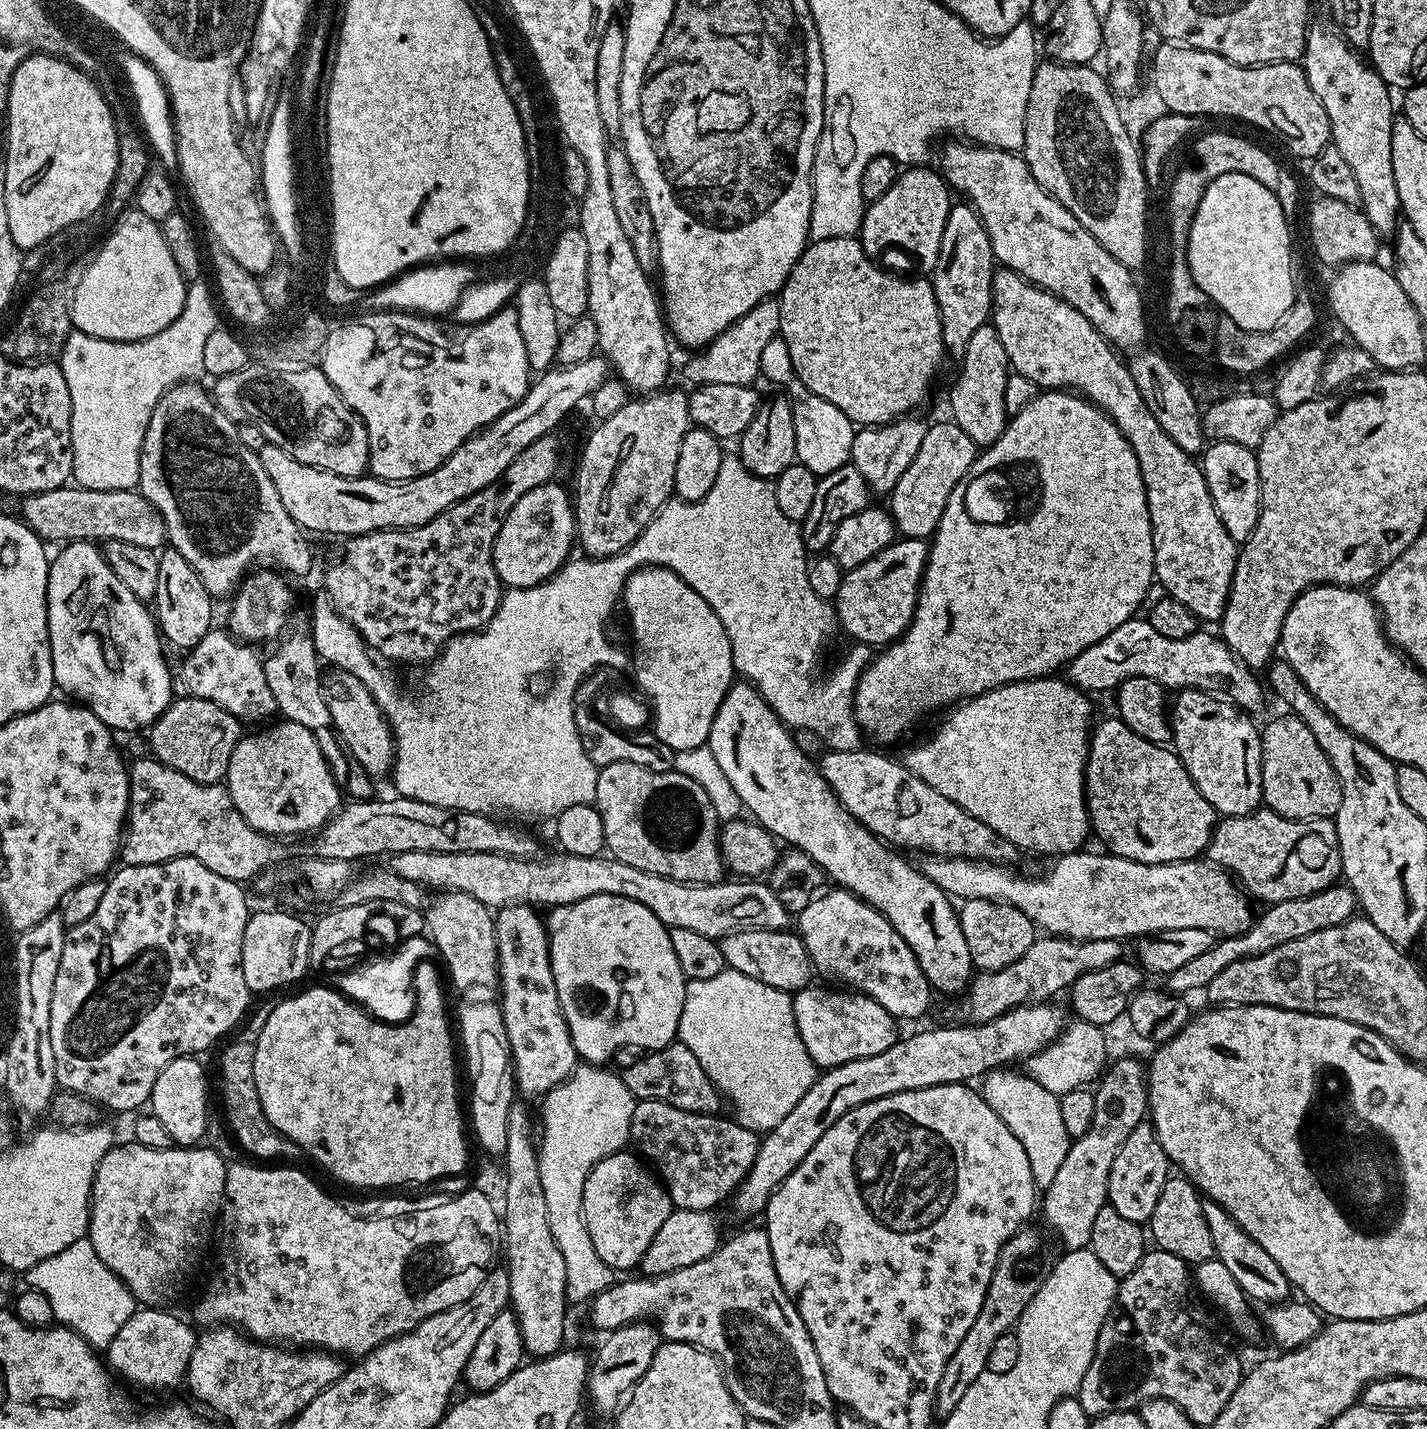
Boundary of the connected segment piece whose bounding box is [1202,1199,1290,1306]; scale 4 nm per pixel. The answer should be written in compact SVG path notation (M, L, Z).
M1205 1199L1202 1214L1206 1214L1206 1226L1210 1226L1210 1239L1214 1242L1216 1251L1215 1259L1220 1260L1226 1270L1230 1270L1234 1282L1238 1282L1249 1301L1261 1300L1264 1306L1287 1301L1290 1285L1286 1274L1282 1274L1282 1266L1278 1266L1278 1262L1274 1262L1274 1258L1270 1258L1270 1254L1266 1254L1266 1250L1262 1250L1262 1246L1258 1246L1258 1242L1254 1242L1254 1238L1250 1238L1250 1234L1246 1234L1242 1226L1238 1226L1236 1219L1222 1206L1218 1206L1218 1202Z

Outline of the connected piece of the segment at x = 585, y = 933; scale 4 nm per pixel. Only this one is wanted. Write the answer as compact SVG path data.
M598 894L590 898L582 898L573 904L563 904L561 908L551 909L546 916L548 929L548 949L552 959L554 986L558 990L558 1002L562 1014L566 1018L566 1026L570 1030L572 1045L581 1061L597 1066L607 1065L608 1059L619 1048L640 1048L639 1050L655 1050L665 1048L677 1039L678 1022L682 1018L682 1002L686 981L682 974L682 966L678 966L678 957L674 954L674 945L670 943L670 929L662 923L642 902L634 902L630 898L622 898L614 894Z

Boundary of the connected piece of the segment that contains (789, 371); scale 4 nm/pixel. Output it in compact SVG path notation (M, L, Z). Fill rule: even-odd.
M779 335L772 338L762 350L759 370L763 381L768 380L785 389L782 390L785 392L791 414L794 416L796 460L818 478L849 463L856 433L855 424L846 417L846 414L842 414L838 406L834 406L832 402L827 402L824 398L818 398L798 378L790 359L790 350L786 350L786 342Z

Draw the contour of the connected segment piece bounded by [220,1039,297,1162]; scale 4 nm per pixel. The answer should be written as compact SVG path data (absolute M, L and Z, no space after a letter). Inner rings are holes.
M251 1039L236 1040L233 1044L223 1045L224 1053L220 1056L220 1092L224 1095L223 1119L237 1145L249 1152L249 1157L260 1162L284 1162L291 1152L297 1151L296 1143L288 1140L266 1118L262 1110L262 1098L258 1098L258 1086L254 1086L254 1050Z

